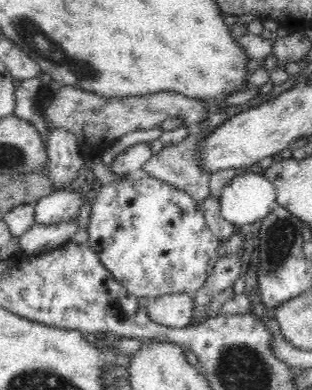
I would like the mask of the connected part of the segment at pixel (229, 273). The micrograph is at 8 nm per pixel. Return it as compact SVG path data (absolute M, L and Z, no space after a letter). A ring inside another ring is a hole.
M236 254L218 258L205 284L196 293L192 294L195 304L193 315L195 320L189 323L190 326L206 323L206 319L209 319L208 313L210 313L210 303L213 302L216 296L224 292L225 289L233 287L239 274L240 258L238 258Z

